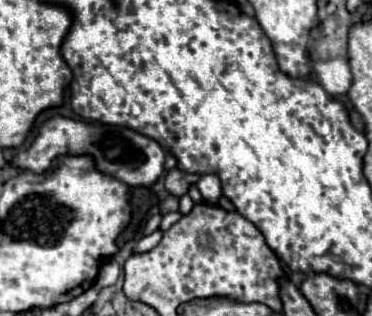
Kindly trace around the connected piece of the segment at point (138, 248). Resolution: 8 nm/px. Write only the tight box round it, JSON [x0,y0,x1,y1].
[133,229,161,253]

